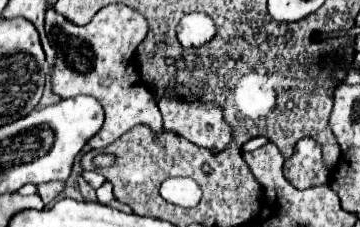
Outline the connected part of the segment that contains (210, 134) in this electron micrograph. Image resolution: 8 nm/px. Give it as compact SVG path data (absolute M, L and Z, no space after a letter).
M163 98L159 102L159 110L163 114L163 128L185 136L197 146L220 152L233 139L219 106L207 102L181 102L177 98Z

